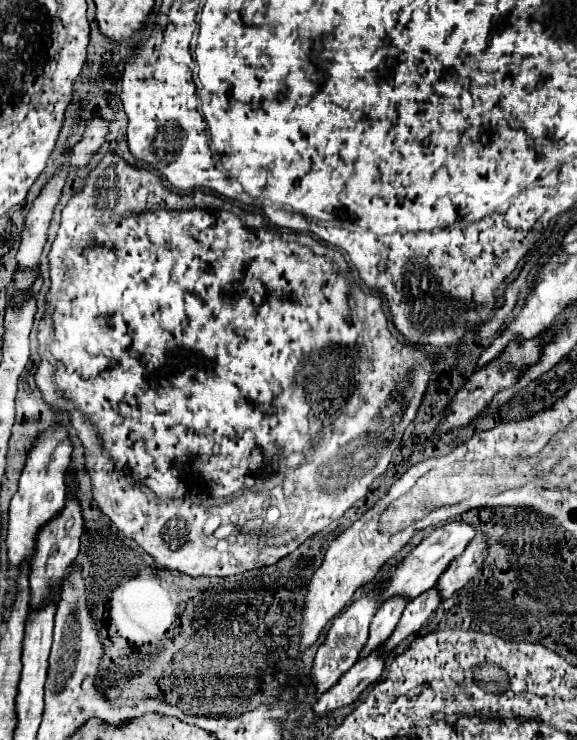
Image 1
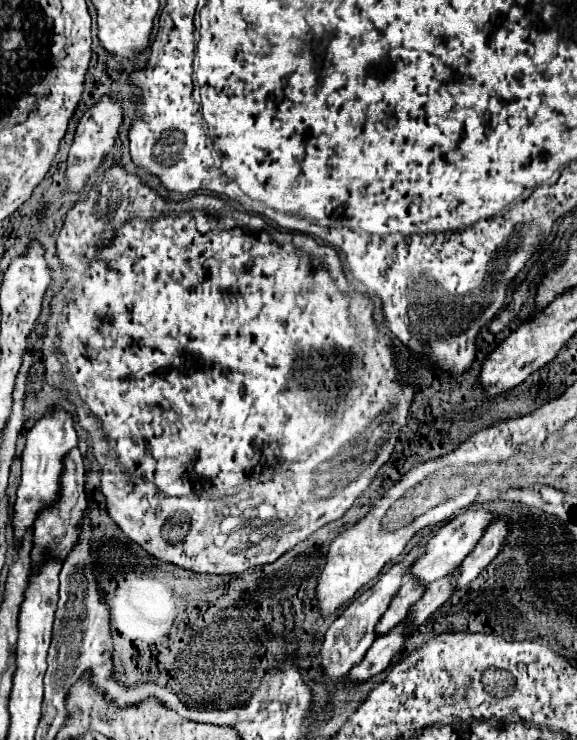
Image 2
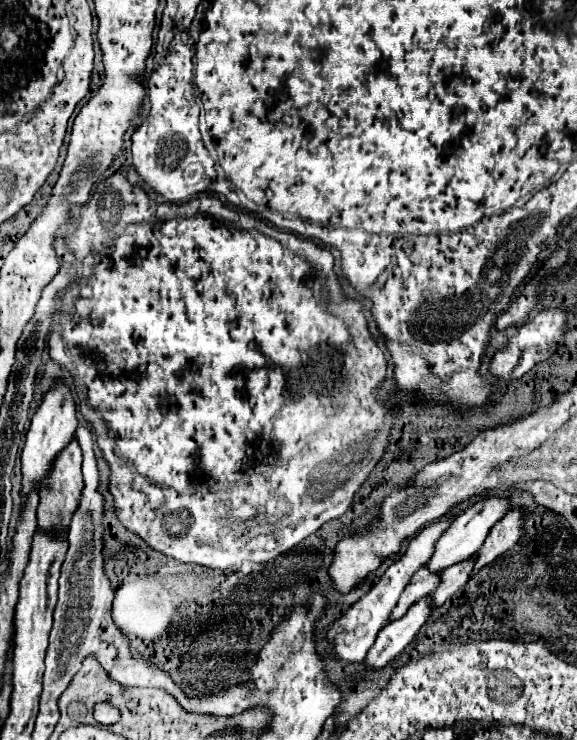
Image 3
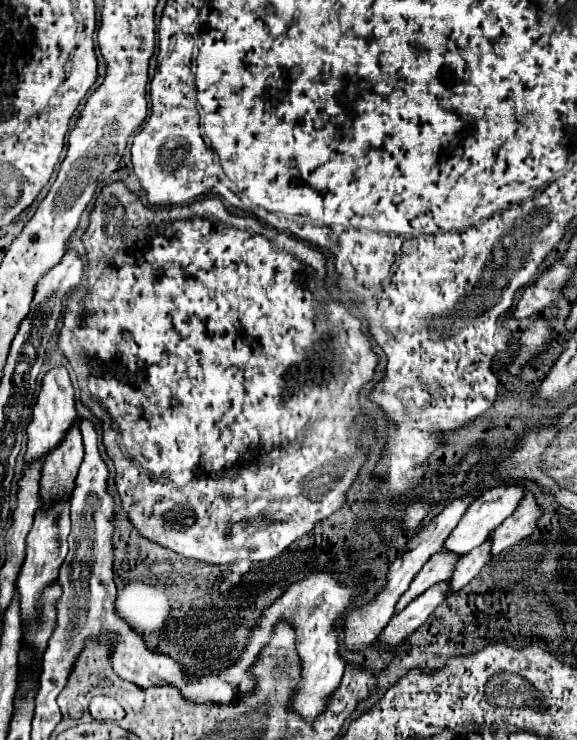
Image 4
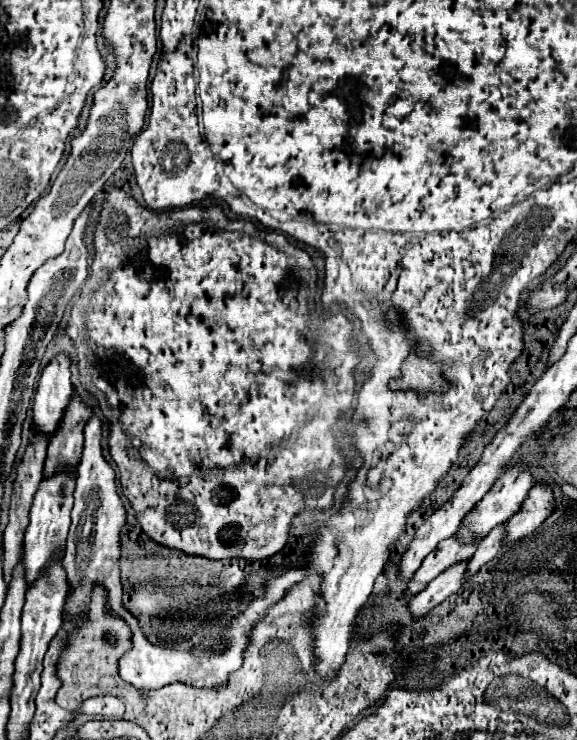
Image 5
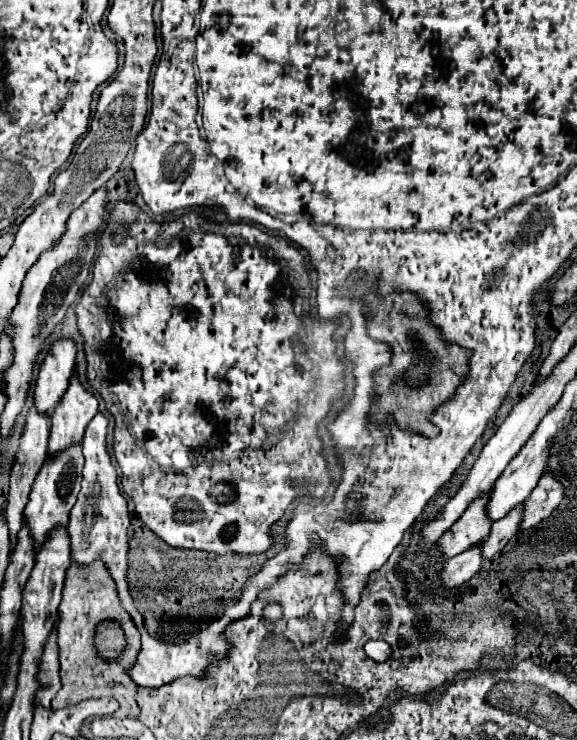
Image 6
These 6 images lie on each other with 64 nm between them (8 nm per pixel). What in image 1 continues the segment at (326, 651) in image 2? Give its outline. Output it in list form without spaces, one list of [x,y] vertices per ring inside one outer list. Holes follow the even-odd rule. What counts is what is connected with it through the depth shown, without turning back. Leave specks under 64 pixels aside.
[[[370,590],[364,596],[360,596],[350,608],[346,608],[340,616],[334,618],[334,624],[330,626],[326,640],[320,644],[312,666],[312,680],[316,684],[316,694],[324,694],[326,690],[330,690],[336,684],[336,680],[344,672],[348,672],[348,668],[354,666],[354,662],[358,660],[360,648],[364,648],[364,640],[368,640],[368,624],[378,608],[380,608],[380,602],[376,596],[376,590]]]

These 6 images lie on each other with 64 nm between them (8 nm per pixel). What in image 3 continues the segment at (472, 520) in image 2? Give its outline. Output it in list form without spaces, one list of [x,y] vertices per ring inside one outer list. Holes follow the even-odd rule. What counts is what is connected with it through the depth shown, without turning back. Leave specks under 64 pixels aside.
[[[488,498],[488,500],[480,500],[478,504],[470,506],[468,510],[464,510],[462,514],[458,514],[450,526],[444,530],[444,534],[440,536],[440,540],[434,546],[434,552],[430,556],[430,560],[424,564],[432,574],[440,574],[442,570],[470,558],[472,554],[476,554],[476,548],[480,548],[480,544],[484,542],[484,536],[488,536],[488,528],[492,528],[492,524],[496,524],[496,520],[500,520],[500,516],[504,516],[510,510],[510,504],[506,498]]]

